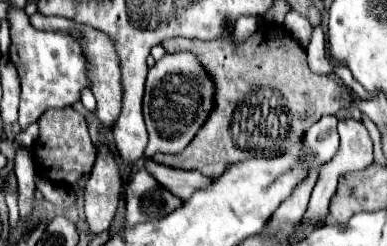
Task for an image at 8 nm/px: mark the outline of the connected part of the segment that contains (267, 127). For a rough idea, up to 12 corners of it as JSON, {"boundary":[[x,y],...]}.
{"boundary":[[277,23],[167,39],[215,81],[195,141],[157,163],[219,177],[277,157],[351,91]]}

